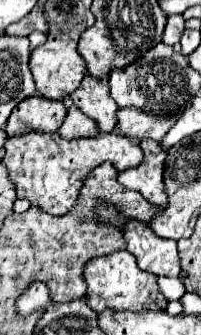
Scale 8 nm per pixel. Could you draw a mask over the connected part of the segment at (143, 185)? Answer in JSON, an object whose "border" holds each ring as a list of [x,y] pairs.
{"border":[[[140,141],[144,151],[144,159],[138,167],[126,169],[118,175],[118,181],[132,191],[138,191],[146,201],[154,205],[166,205],[166,187],[164,187],[164,159],[166,151],[162,149],[160,141]]]}

